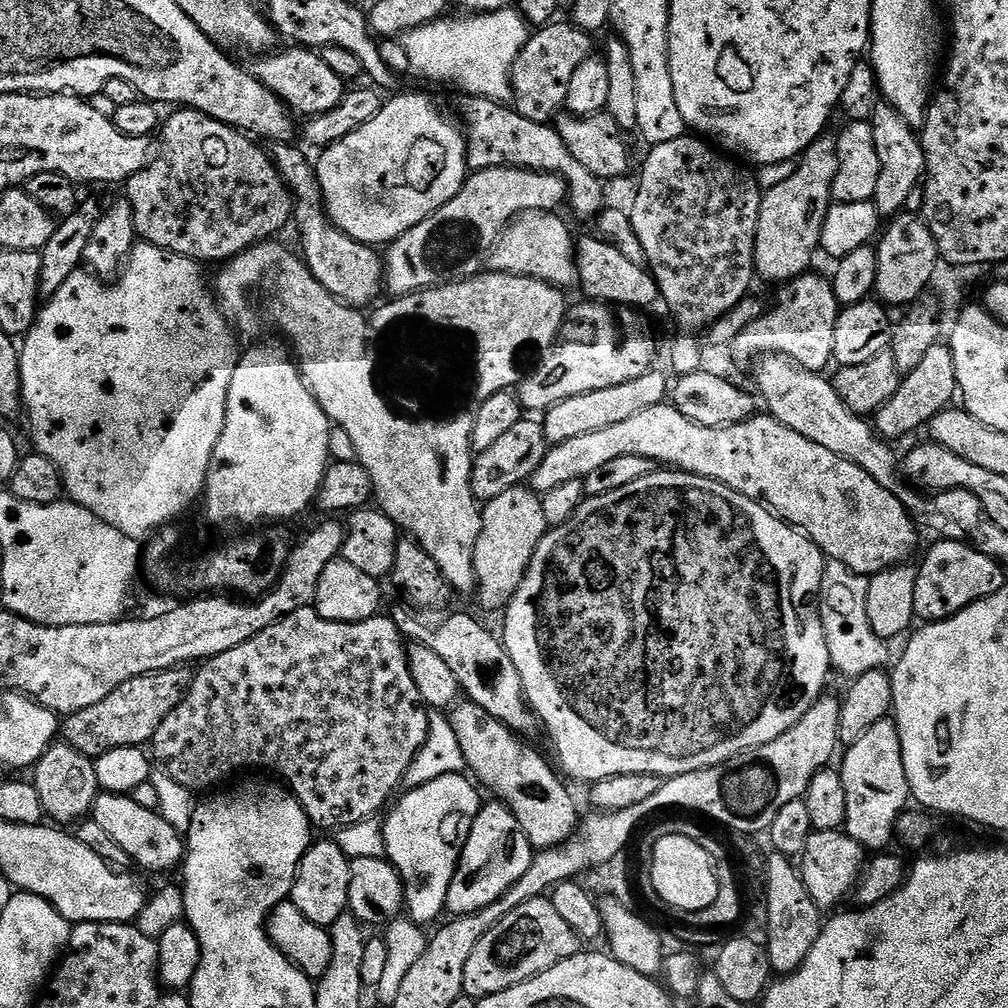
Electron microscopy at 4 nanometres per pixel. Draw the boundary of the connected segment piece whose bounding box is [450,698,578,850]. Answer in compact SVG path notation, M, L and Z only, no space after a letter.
M467 698L461 699L451 709L450 723L455 737L458 738L458 746L462 746L462 758L464 759L465 769L475 777L481 789L487 790L489 788L496 795L493 797L511 810L518 822L518 826L526 834L526 838L530 843L532 843L533 849L557 848L558 845L564 844L576 832L578 827L576 800L572 797L571 790L567 788L569 785L561 779L551 763L548 765L528 745L531 743L525 742L517 733L511 732L506 725L498 722L498 718L486 714L486 710L482 710L482 706L478 706L473 700Z

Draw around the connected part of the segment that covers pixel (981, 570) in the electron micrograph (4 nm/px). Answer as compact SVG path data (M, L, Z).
M937 539L935 543L936 545L925 554L924 565L919 565L916 573L914 610L917 621L948 620L954 614L969 608L974 602L990 598L990 594L1002 590L1006 576L999 560L990 558L962 542Z

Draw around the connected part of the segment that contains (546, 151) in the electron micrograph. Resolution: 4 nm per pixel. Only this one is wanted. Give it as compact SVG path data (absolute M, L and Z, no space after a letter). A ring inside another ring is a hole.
M465 95L463 99L460 116L464 119L462 131L466 141L466 159L472 172L481 172L483 168L528 168L531 172L549 172L554 176L560 176L568 184L567 203L570 208L572 204L572 212L578 219L595 221L599 217L606 204L605 185L597 180L594 174L590 174L586 166L581 166L575 160L574 154L570 154L570 150L566 150L566 142L562 142L552 124L530 122L530 118L522 118L522 114L518 114L515 107L499 104L490 98Z

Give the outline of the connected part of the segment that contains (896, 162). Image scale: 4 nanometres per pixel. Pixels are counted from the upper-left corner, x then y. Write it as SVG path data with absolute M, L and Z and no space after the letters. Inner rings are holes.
M881 102L874 110L871 118L874 130L874 147L878 149L878 187L872 195L872 205L878 210L882 218L895 218L905 211L908 199L917 195L922 181L926 176L926 158L924 147L920 144L917 129L911 128L887 102ZM917 187L917 188L916 188Z

